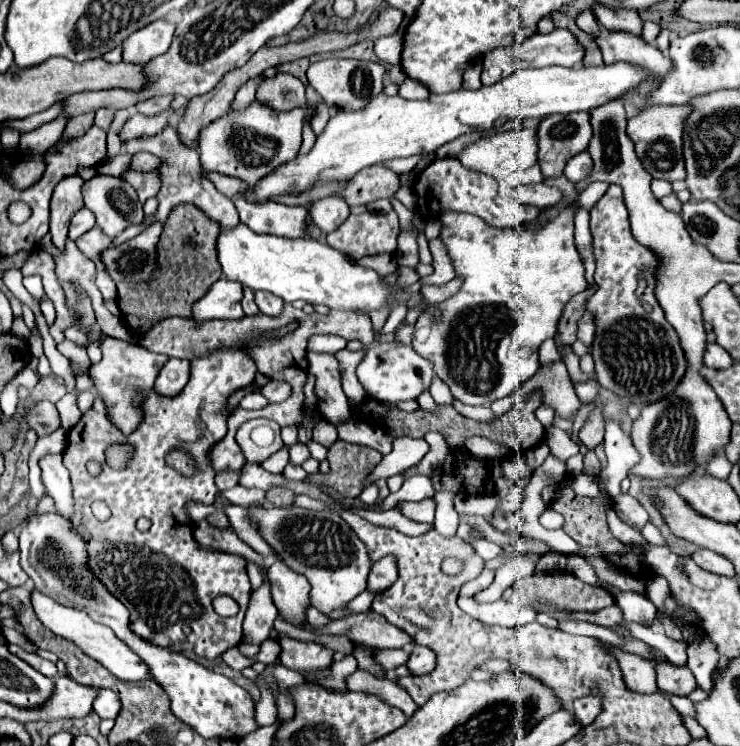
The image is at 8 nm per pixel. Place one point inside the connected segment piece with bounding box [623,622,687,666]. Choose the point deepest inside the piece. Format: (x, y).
(675, 651)

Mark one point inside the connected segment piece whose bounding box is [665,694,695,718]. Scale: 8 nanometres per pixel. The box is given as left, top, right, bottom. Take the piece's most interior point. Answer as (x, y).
(683, 705)

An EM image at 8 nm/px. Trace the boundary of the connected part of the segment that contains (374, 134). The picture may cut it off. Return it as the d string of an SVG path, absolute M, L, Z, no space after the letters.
M611 64L611 66L597 66L597 68L563 68L563 66L547 66L547 68L535 68L535 70L517 70L509 78L493 84L483 86L479 90L455 90L445 94L431 94L429 100L405 100L401 96L387 96L379 94L375 96L361 112L337 112L329 118L325 130L317 136L315 146L307 154L299 154L295 160L289 160L285 164L279 164L275 170L271 170L267 176L263 176L257 184L247 188L247 192L241 194L243 200L249 200L251 204L269 202L277 196L297 196L319 182L331 182L331 180L349 180L349 176L355 176L361 168L381 164L385 160L413 156L413 154L431 154L445 142L455 140L461 134L469 134L473 130L489 130L503 126L507 120L513 118L535 118L541 120L549 114L571 114L581 110L593 110L609 100L619 98L627 88L637 86L643 82L647 74L631 64Z

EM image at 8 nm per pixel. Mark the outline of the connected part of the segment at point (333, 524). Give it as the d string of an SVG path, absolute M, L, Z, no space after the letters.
M251 506L249 518L259 522L259 534L269 542L269 546L279 552L281 560L295 572L307 576L311 582L311 604L329 614L333 610L343 610L355 596L367 588L367 578L371 572L369 550L349 524L333 512L311 512L297 506L287 508L265 508Z

